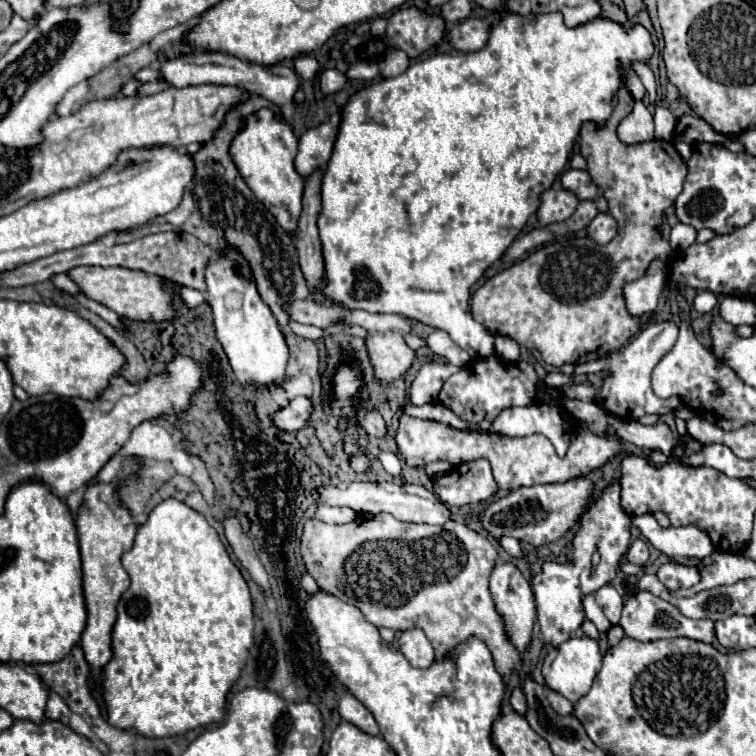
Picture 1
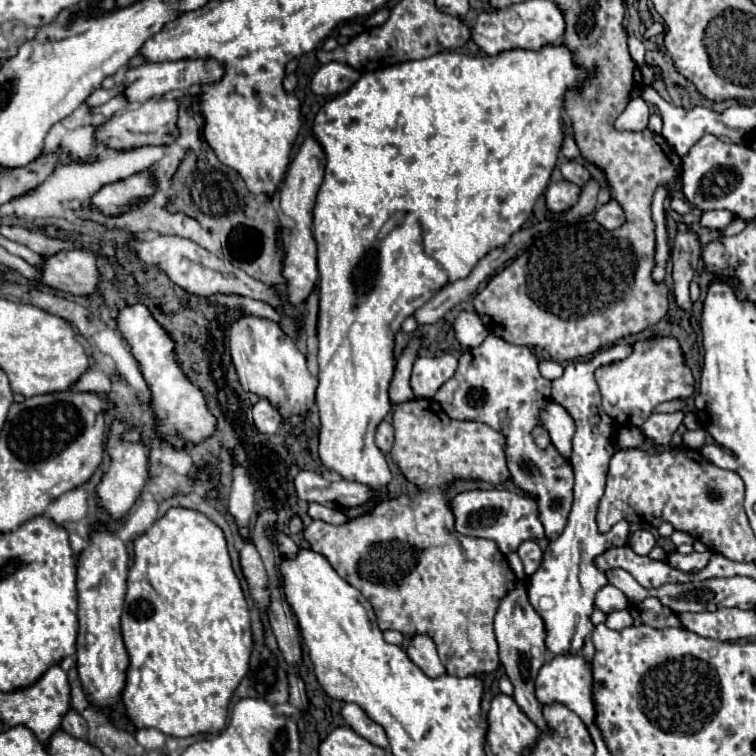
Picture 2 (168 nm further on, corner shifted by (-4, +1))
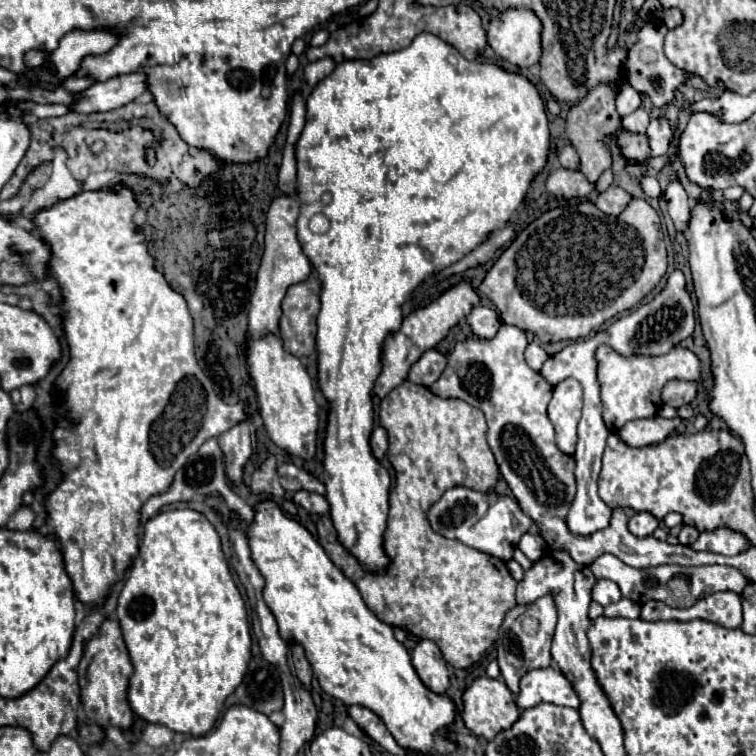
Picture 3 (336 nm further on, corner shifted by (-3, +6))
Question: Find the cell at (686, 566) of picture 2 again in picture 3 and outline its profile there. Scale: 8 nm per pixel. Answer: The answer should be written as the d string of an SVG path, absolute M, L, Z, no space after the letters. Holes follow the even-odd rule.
M729 529L703 531L699 539L691 545L695 551L711 551L721 555L737 555L749 547L749 541L741 533L733 533Z

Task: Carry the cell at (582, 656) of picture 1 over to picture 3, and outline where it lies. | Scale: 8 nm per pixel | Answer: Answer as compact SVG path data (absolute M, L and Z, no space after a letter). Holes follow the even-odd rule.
M553 665L545 669L531 669L521 679L521 693L515 699L519 709L529 709L539 703L553 703L553 705L567 705L579 709L581 699L571 683L571 679L553 669Z

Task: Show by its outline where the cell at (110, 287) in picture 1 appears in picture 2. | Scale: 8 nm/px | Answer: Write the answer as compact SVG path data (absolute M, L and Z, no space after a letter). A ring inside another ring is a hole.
M62 250L54 256L42 256L40 276L42 284L50 288L84 296L94 292L100 272L92 254L84 250Z

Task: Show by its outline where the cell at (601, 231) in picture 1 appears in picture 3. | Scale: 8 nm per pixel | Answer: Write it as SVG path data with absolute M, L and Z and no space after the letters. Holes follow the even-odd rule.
M611 185L605 193L601 193L601 195L595 199L595 205L597 205L597 209L601 209L603 213L617 217L617 215L627 207L629 201L631 201L631 195L629 195L627 191L623 191L621 187Z

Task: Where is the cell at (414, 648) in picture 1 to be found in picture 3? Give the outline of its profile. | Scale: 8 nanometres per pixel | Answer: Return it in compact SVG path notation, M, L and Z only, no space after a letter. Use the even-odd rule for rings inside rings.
M419 641L411 653L413 667L419 679L435 693L445 693L449 687L447 663L433 641Z

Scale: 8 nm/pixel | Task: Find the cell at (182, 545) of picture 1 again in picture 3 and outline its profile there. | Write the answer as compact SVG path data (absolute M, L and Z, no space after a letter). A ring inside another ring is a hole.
M173 509L173 511L165 511L165 513L157 513L155 517L151 517L145 527L143 527L143 543L139 547L137 557L131 563L131 569L127 573L125 579L125 587L119 595L119 603L117 603L117 619L123 631L123 639L125 645L129 649L131 655L131 663L133 663L133 675L129 679L129 705L131 709L145 721L149 723L159 723L169 727L171 731L179 731L179 733L189 733L189 735L203 735L209 733L213 729L213 725L219 719L219 713L225 705L225 699L235 691L235 687L241 683L245 671L247 671L247 663L251 659L251 631L249 631L249 619L247 619L247 609L245 609L245 601L231 577L229 565L225 561L225 555L221 551L221 539L215 531L215 527L209 523L209 519L193 509Z

